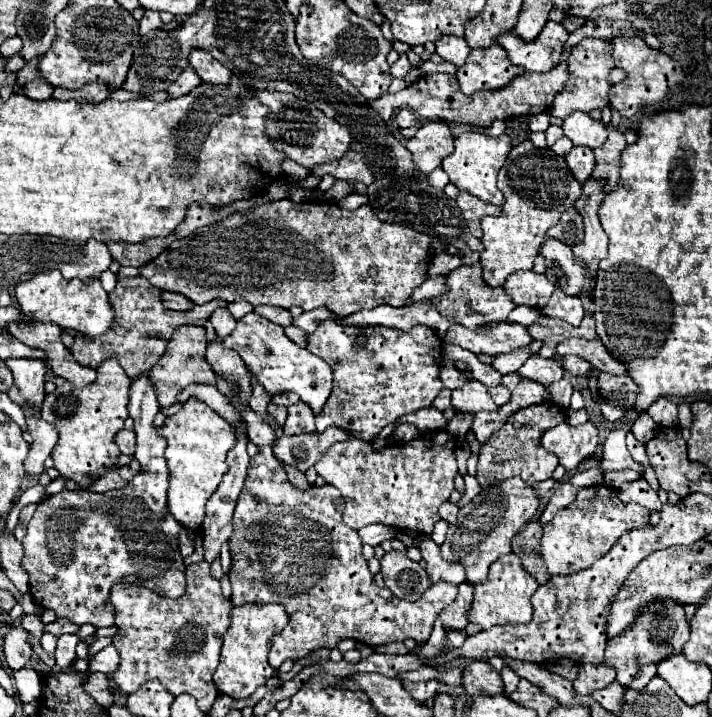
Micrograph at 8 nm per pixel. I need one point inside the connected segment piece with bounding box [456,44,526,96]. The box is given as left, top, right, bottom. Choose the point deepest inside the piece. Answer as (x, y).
(489, 69)

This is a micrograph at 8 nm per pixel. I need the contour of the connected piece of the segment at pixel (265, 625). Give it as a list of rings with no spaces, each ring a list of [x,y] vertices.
[[[242,604],[232,610],[232,624],[224,634],[220,664],[214,672],[214,684],[230,698],[248,698],[258,686],[264,686],[276,672],[268,664],[272,638],[288,624],[288,614],[282,604]]]

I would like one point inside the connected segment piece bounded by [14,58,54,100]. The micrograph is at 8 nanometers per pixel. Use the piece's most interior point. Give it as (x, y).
(28, 82)

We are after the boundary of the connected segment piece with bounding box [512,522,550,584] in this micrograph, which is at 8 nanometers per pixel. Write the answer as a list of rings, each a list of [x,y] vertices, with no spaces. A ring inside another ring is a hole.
[[[528,522],[528,526],[524,526],[516,538],[512,538],[512,552],[520,556],[522,566],[538,580],[538,584],[544,584],[548,582],[550,574],[544,566],[544,560],[540,558],[540,534],[542,524]]]

